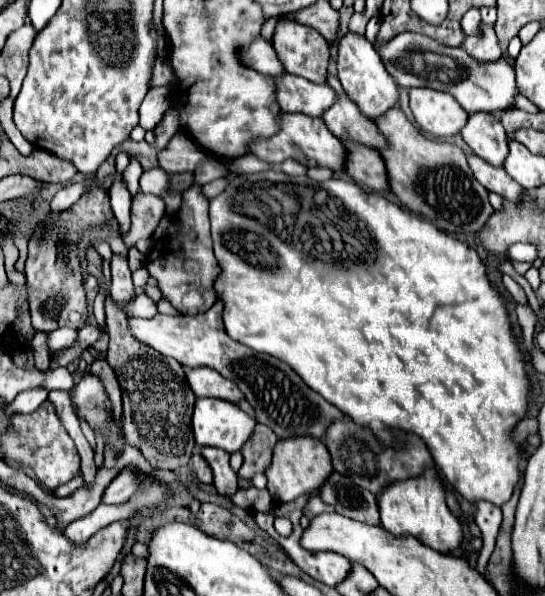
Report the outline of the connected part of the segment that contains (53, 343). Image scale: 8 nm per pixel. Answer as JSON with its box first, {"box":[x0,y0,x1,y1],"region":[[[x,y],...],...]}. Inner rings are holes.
{"box":[46,327,78,351],"region":[[[68,327],[58,328],[48,333],[48,337],[46,337],[46,347],[48,347],[50,351],[54,351],[54,349],[58,349],[58,347],[68,347],[70,343],[76,341],[76,337],[78,337],[77,330]]]}

